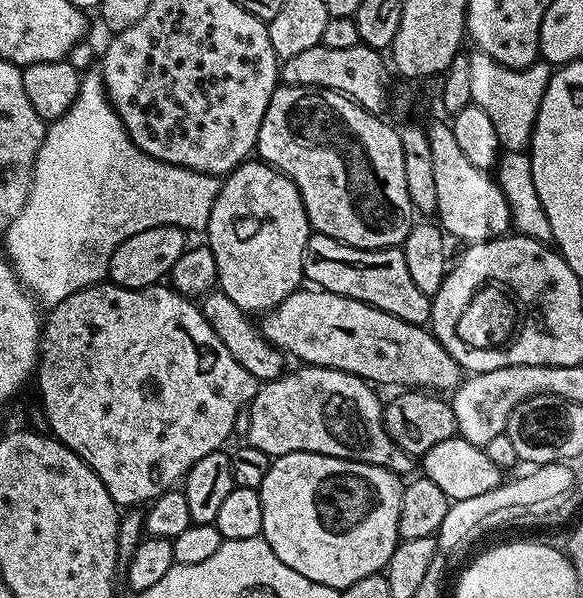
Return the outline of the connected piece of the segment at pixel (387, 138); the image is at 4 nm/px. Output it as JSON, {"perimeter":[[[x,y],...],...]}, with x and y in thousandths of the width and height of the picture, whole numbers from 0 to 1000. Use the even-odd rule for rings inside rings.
{"perimeter":[[[480,142],[463,162],[463,176],[456,176],[456,196],[449,196],[439,231],[437,258],[504,303],[525,349],[530,381],[540,391],[623,420],[686,413],[710,378],[710,348],[696,316],[696,274],[690,271],[686,222],[652,197],[650,191],[614,177],[581,152]]]}

